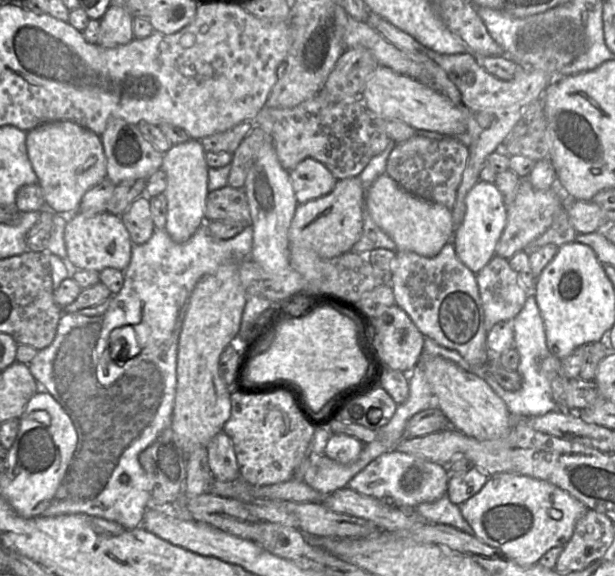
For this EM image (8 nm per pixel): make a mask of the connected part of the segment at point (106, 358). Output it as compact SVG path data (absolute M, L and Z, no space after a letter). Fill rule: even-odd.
M202 223L184 243L174 242L166 229L155 228L147 242L133 245L130 263L124 270L123 287L114 295L104 314L62 313L53 342L39 350L28 367L41 388L48 391L71 418L78 443L54 498L41 516L87 514L128 529L142 524L144 512L150 506L152 482L142 468L139 456L171 425L177 384L178 341L191 293L199 280L214 273L223 263L240 263L249 258L252 244L252 225L247 225L230 239L221 240L214 238L208 225ZM123 325L135 328L141 346L140 353L133 358L115 353L113 348L110 350L111 331ZM123 474L129 476L128 484L121 482Z

